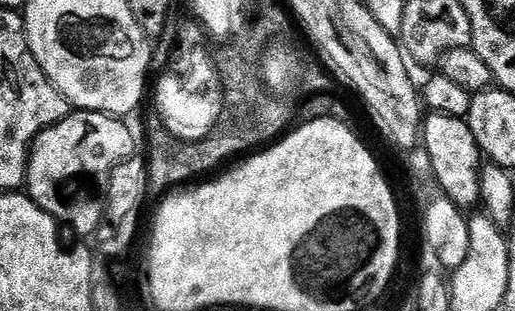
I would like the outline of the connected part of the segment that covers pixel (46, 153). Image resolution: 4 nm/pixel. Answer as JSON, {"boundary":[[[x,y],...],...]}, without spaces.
{"boundary":[[[76,110],[58,124],[42,131],[31,144],[30,159],[27,161],[25,187],[30,199],[37,202],[46,213],[59,223],[65,224],[65,222],[68,222],[78,233],[84,236],[95,235],[103,218],[105,203],[99,197],[98,199],[80,198],[77,201],[72,200],[65,203],[58,192],[58,184],[84,174],[94,177],[96,181],[102,182],[102,184],[107,183],[110,172],[115,165],[121,164],[130,156],[135,155],[138,150],[136,140],[125,124],[125,121],[122,121],[119,117],[113,117],[109,113]]]}

